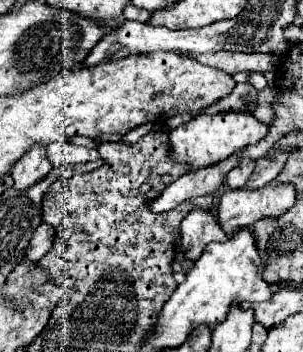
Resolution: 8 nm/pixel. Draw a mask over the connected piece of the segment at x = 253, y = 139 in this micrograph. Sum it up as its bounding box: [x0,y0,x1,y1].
[169,113,269,169]

